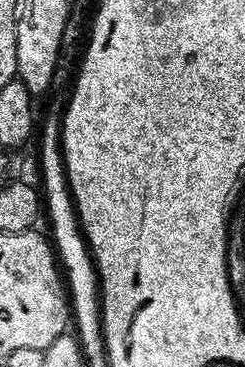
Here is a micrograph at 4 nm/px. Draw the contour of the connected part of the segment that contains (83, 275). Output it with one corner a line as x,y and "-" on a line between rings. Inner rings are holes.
57,144
43,147
42,173
46,176
47,194
45,193
45,196
48,198
48,213
50,209
50,217
54,220
55,238
53,237
53,240
56,242
56,253
64,266
65,276
68,278
68,289
72,294
73,312
77,316
78,313
82,316
82,325
86,328
86,334
81,334
80,337
81,344
87,350
89,350
88,348
101,350
104,345
104,337
100,332
100,297
96,292
96,269
92,264
87,242
80,232
80,222
76,216
75,206
72,204
68,178
64,172
64,158
-
48,196
50,196
50,201

